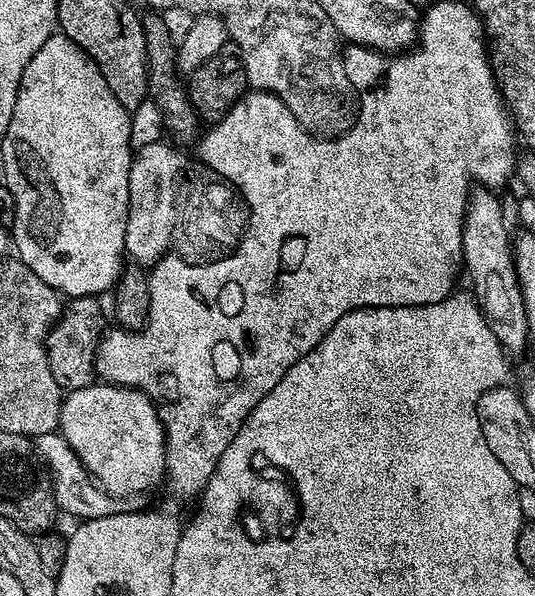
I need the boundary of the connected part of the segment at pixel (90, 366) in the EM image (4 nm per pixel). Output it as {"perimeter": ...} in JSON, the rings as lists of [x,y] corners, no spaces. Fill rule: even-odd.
{"perimeter":[[[96,297],[68,299],[57,317],[57,323],[49,329],[45,338],[47,364],[51,368],[51,376],[55,376],[55,384],[59,384],[62,391],[78,390],[94,381],[97,344],[103,337],[101,325],[105,322],[97,302],[100,301]]]}

